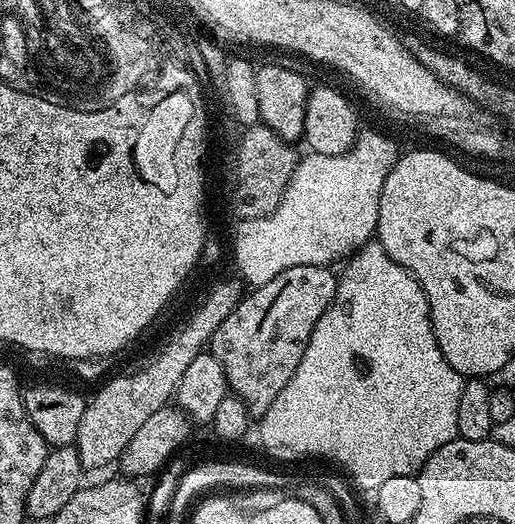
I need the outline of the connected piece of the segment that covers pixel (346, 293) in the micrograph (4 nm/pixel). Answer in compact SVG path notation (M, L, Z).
M379 240L368 241L343 267L335 300L317 319L293 379L258 422L259 433L265 444L289 447L292 453L331 453L332 459L347 469L346 476L357 483L380 484L397 475L418 474L437 447L445 447L459 436L457 403L461 403L465 379L449 367L437 347L429 303L418 279L389 259Z

